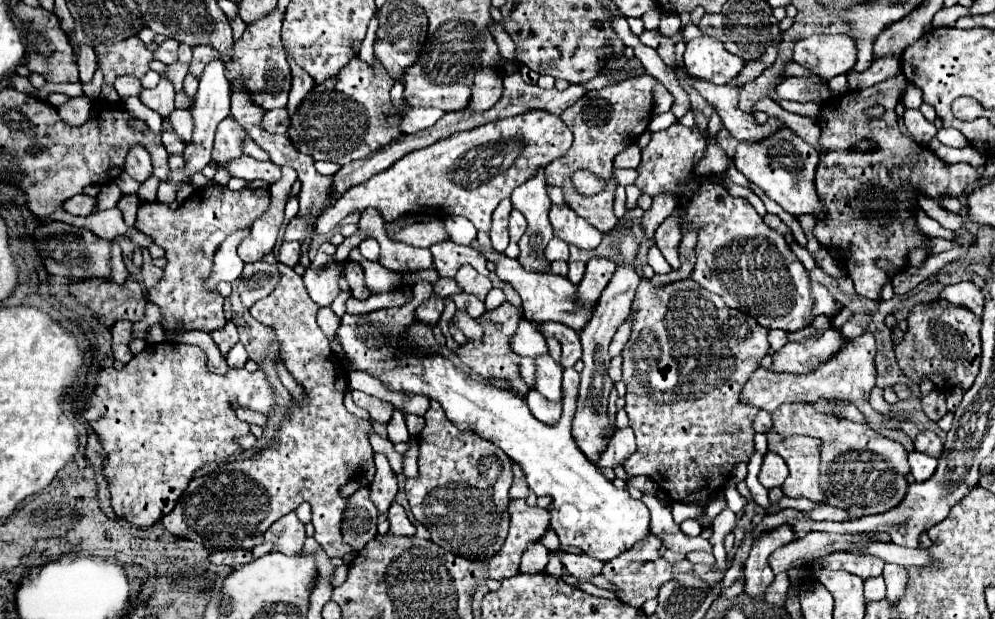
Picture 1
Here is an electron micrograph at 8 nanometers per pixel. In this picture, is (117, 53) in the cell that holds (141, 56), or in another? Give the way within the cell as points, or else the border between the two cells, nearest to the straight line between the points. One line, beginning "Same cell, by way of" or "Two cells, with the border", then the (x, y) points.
Same cell, by way of (117, 52)

